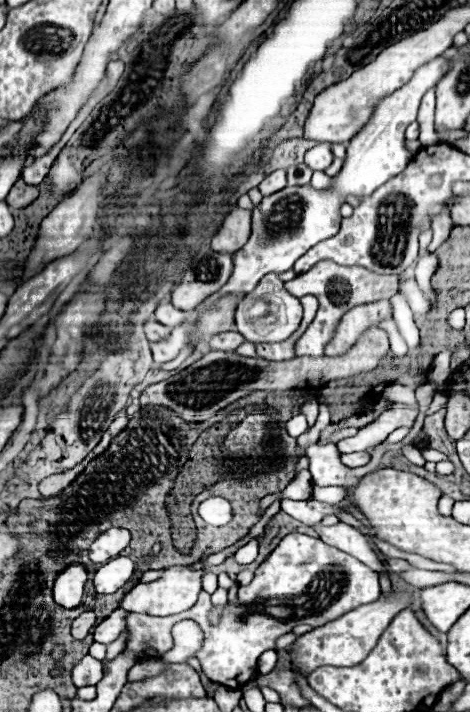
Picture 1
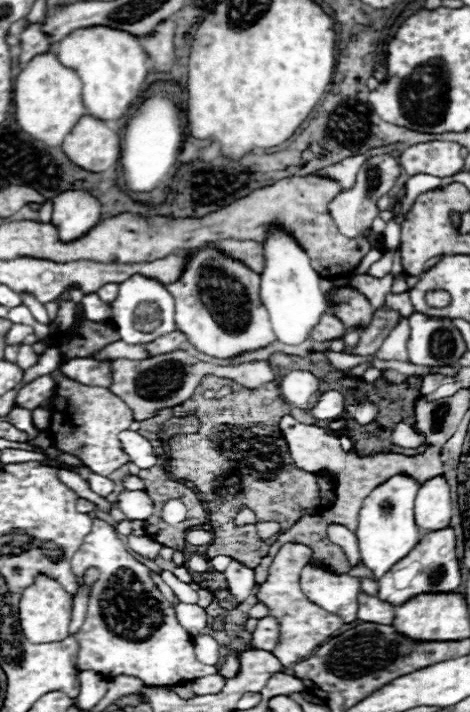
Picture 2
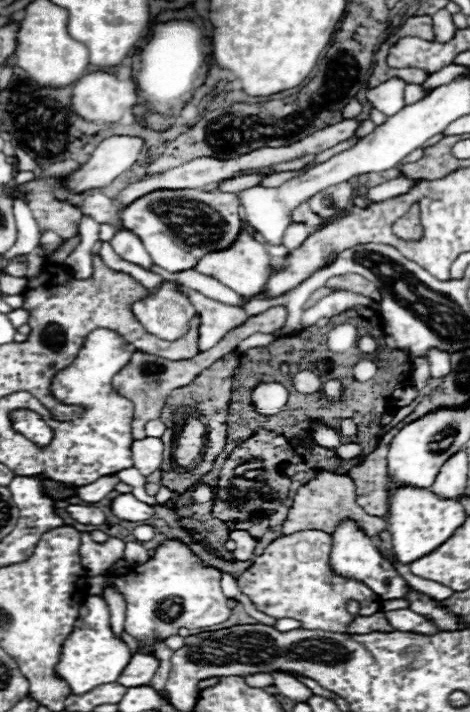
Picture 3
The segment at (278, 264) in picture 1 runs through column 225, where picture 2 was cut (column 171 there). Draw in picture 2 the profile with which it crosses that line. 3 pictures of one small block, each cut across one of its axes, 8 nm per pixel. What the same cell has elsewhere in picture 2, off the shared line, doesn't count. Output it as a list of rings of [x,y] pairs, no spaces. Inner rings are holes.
[[[202,248],[180,282],[168,286],[168,292],[176,302],[176,330],[202,354],[234,358],[276,342],[268,312],[260,302],[260,276],[244,264],[220,256],[214,248]]]

